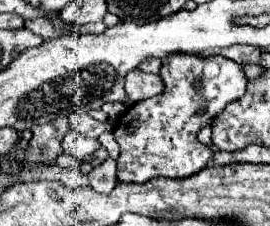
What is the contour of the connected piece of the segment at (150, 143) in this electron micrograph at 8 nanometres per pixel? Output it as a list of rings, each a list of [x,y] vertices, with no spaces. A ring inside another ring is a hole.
[[[171,55],[163,59],[159,75],[165,85],[163,93],[131,105],[117,119],[113,133],[121,145],[121,155],[117,159],[119,181],[145,183],[159,175],[185,179],[201,171],[213,157],[213,151],[197,141],[197,131],[211,123],[211,119],[217,117],[227,103],[241,99],[249,83],[243,65],[221,55]]]

